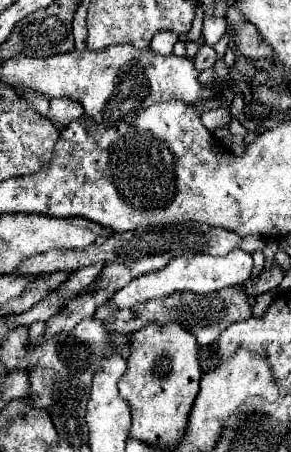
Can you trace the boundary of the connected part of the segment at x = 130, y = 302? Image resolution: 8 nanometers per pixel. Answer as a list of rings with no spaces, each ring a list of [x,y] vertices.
[[[234,249],[224,257],[216,257],[216,255],[206,255],[206,253],[196,253],[196,255],[188,255],[188,257],[174,257],[170,259],[170,263],[160,269],[160,271],[150,271],[146,275],[140,275],[136,279],[132,279],[130,283],[126,283],[122,289],[118,289],[108,303],[112,303],[118,309],[130,309],[138,303],[150,301],[150,299],[162,299],[168,297],[176,291],[194,291],[194,293],[212,293],[218,291],[222,287],[228,285],[236,285],[236,283],[244,283],[250,279],[252,273],[252,255],[242,251],[242,249]]]

